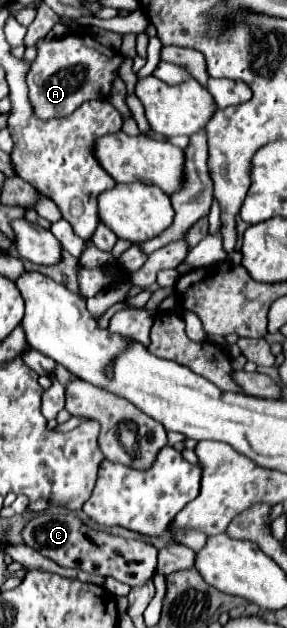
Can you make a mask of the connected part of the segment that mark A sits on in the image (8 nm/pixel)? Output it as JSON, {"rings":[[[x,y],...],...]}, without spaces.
{"rings":[[[69,34],[53,40],[39,38],[35,48],[37,56],[25,78],[29,86],[29,102],[33,106],[33,114],[41,120],[69,116],[83,102],[107,98],[111,84],[117,76],[119,64],[123,60],[119,52],[101,46],[91,34]]]}

